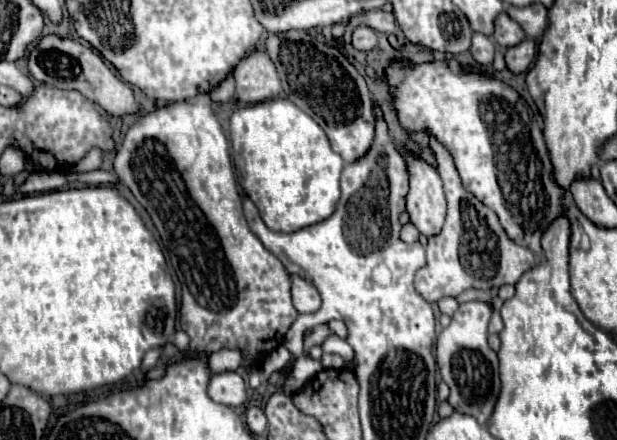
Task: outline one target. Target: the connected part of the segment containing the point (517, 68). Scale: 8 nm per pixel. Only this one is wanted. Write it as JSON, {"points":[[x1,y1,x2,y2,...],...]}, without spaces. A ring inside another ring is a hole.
{"points":[[526,37,518,45,506,49,506,65,512,73,522,73,528,69,534,55,536,55,536,41]]}

